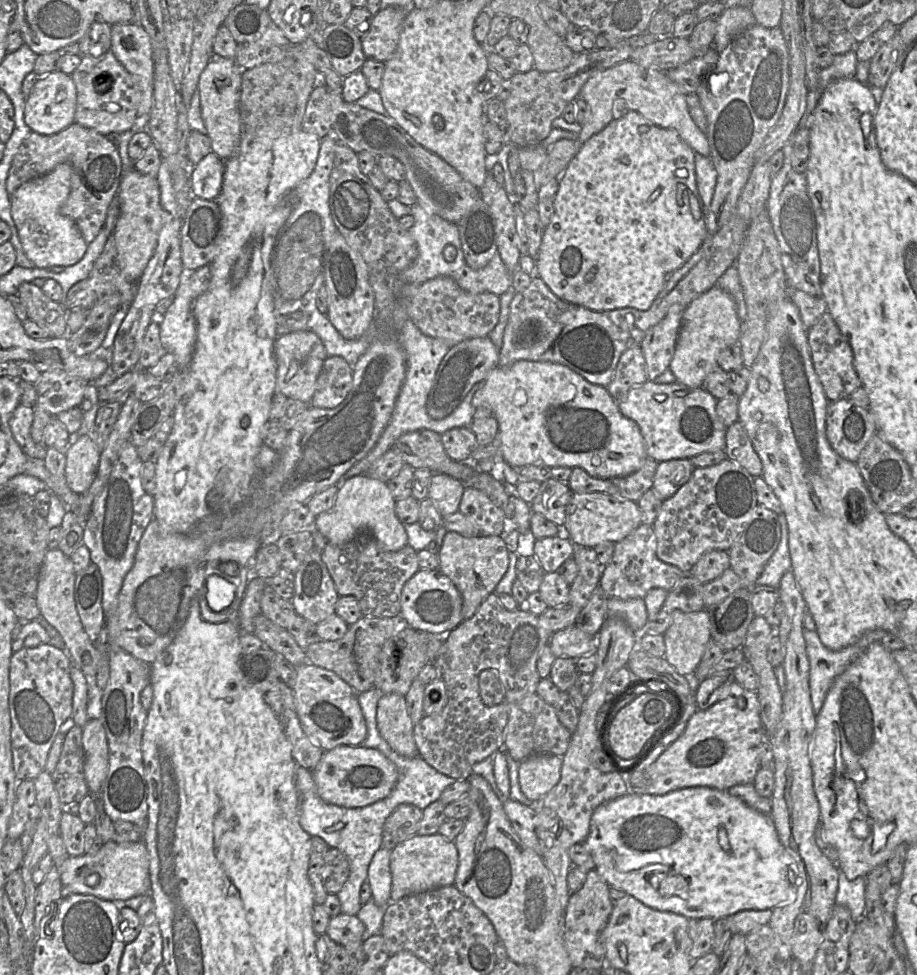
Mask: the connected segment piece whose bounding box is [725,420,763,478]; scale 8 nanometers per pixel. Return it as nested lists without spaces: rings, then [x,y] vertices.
[[[739,420],[726,430],[725,452],[727,458],[739,463],[754,478],[762,475],[762,462]]]

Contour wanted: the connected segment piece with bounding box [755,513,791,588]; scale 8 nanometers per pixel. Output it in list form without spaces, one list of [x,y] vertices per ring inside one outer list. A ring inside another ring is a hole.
[[[784,513],[778,514],[778,517],[781,526],[781,539],[779,545],[765,565],[755,585],[778,588],[784,573],[791,570],[788,524]]]

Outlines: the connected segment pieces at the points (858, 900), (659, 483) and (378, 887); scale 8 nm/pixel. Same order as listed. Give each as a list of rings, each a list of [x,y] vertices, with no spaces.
[[[839,868],[836,904],[846,907],[857,923],[864,917],[866,878],[849,880]]]
[[[671,459],[658,462],[652,488],[666,500],[690,478],[695,466],[690,459]]]
[[[380,847],[374,854],[368,869],[367,881],[372,890],[372,899],[381,907],[386,907],[391,902],[390,854],[391,850]]]

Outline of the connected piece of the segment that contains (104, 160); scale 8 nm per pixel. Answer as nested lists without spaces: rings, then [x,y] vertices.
[[[77,123],[52,135],[31,132],[12,159],[6,179],[7,193],[11,196],[23,183],[51,172],[61,163],[69,163],[73,171],[70,193],[60,211],[74,221],[84,240],[89,243],[104,225],[108,207],[118,195],[123,173],[119,151],[105,135]]]

